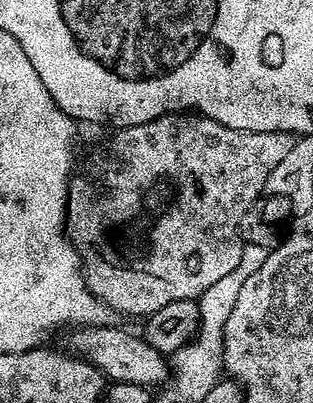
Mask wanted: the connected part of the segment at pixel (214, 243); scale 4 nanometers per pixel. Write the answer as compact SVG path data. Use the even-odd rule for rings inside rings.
M176 112L163 114L160 118L149 120L145 124L125 126L114 131L115 134L104 146L99 146L83 162L83 167L76 169L67 183L67 217L65 219L65 233L71 239L71 245L79 253L81 273L91 289L91 295L99 299L116 315L140 314L146 316L165 308L165 304L177 300L195 300L200 294L222 280L237 264L241 264L243 247L245 245L239 237L241 216L252 213L255 201L264 197L269 172L281 164L281 159L293 149L296 135L285 132L245 132L222 126L217 120L205 118L195 112Z

